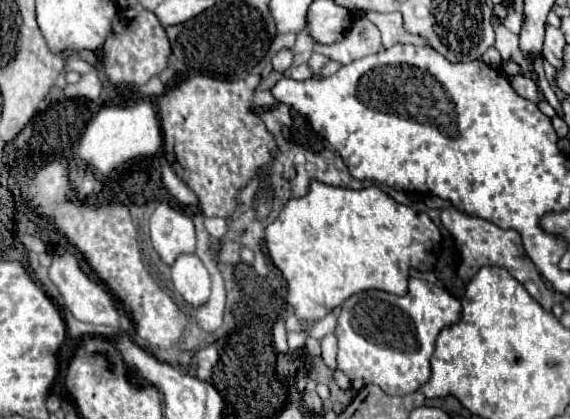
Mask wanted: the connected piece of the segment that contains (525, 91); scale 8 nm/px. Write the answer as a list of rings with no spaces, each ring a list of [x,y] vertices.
[[[511,75],[509,81],[511,81],[511,87],[515,89],[515,93],[519,93],[521,97],[527,97],[529,101],[537,101],[539,99],[537,83],[533,79],[527,79],[523,75]]]

